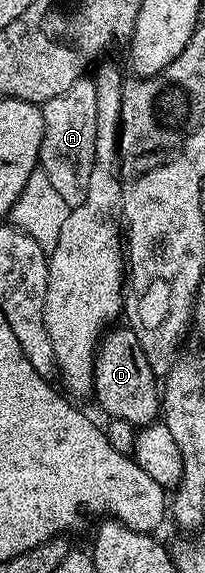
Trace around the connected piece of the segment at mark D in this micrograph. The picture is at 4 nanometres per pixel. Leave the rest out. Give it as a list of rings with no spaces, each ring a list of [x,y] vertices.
[[[118,325],[102,337],[93,365],[92,397],[97,398],[110,419],[125,420],[136,428],[149,426],[162,417],[159,375],[152,370],[142,345],[136,339],[136,332],[128,325]]]

